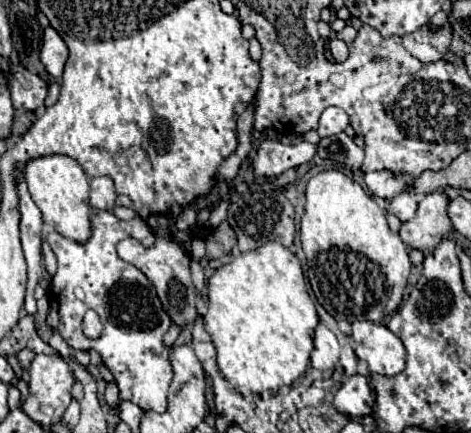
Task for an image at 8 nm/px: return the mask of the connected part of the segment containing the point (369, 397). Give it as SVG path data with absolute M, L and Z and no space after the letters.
M355 374L351 378L347 378L347 382L341 384L341 388L335 394L335 402L339 412L347 414L347 416L367 416L373 410L375 404L375 396L373 390L367 382L365 376Z

